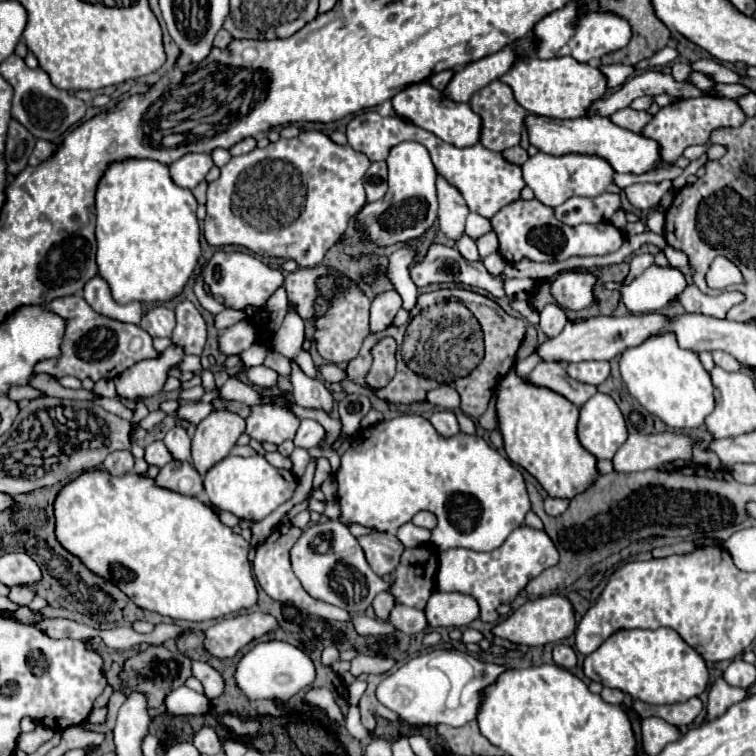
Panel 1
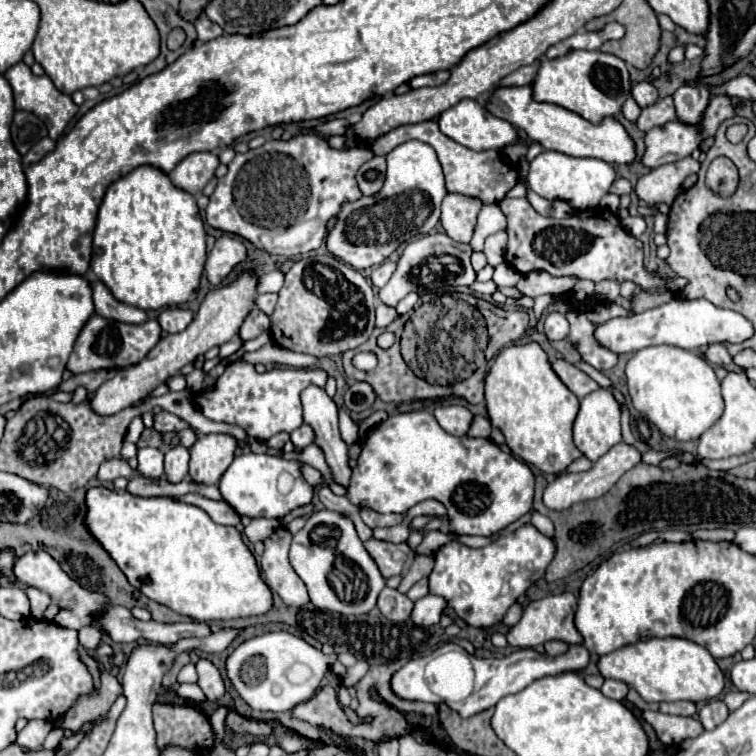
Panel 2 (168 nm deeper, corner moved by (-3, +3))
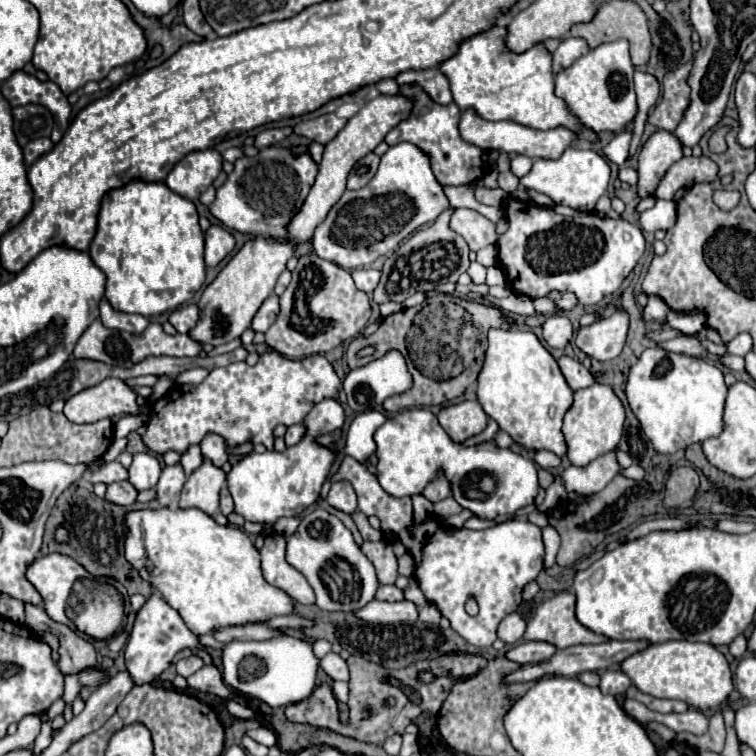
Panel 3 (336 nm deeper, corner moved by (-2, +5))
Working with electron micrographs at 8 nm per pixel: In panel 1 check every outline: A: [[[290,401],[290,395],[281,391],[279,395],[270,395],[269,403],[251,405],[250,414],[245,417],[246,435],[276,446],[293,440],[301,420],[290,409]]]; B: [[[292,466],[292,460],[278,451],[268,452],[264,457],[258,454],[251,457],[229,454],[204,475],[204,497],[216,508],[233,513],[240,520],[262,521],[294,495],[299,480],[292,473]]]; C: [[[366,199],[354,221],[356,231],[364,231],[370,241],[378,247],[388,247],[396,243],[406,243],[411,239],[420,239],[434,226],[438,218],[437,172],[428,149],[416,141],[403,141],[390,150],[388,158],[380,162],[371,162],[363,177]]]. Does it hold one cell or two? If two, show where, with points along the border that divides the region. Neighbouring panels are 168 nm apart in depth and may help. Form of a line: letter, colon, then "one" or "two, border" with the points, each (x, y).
A: one
B: two, border (265, 456), (277, 468), (291, 470)
C: two, border (385, 160), (388, 190), (380, 199), (367, 202)

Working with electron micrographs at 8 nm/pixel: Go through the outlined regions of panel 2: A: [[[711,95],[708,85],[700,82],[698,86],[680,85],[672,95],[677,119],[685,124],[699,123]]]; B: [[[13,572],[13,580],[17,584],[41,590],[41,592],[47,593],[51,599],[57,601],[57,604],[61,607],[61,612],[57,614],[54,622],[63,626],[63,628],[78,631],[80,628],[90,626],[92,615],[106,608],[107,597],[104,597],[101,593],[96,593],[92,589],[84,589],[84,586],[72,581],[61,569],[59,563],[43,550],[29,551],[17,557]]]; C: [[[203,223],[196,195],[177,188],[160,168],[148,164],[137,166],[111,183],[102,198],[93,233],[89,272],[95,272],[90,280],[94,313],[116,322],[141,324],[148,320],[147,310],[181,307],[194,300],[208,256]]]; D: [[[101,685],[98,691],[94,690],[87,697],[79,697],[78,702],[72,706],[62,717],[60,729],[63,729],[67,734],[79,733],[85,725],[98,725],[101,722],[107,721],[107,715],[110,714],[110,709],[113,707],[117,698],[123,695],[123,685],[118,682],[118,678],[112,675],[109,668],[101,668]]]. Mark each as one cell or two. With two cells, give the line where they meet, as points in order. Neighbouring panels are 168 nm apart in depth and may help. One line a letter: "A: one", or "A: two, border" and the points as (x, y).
A: one
B: one
C: two, border (93, 278), (97, 278), (116, 299), (140, 307), (145, 311)
D: one

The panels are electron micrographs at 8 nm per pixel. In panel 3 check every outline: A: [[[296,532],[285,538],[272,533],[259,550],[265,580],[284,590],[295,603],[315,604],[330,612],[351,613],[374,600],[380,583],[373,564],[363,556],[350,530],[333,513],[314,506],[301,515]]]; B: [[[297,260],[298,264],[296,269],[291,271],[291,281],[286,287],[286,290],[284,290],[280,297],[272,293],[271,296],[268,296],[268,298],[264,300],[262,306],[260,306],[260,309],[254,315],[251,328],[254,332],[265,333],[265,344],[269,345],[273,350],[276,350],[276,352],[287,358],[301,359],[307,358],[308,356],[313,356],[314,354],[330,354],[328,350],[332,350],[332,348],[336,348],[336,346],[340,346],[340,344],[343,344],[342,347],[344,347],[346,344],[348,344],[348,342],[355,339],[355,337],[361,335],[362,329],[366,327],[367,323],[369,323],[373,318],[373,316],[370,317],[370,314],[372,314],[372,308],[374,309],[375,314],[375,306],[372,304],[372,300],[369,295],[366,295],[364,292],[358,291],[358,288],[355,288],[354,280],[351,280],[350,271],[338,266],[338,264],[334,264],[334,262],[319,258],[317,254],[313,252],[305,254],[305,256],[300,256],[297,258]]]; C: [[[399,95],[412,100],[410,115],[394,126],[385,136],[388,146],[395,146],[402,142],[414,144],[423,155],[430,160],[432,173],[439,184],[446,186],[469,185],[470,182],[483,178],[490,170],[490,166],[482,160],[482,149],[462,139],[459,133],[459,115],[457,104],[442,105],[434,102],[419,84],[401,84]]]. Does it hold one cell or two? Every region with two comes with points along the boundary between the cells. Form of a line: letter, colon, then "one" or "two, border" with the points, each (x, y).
A: two, border (286, 538), (284, 548), (285, 559), (302, 574), (313, 591), (315, 602)
B: two, border (279, 297), (279, 311), (265, 332)
C: one

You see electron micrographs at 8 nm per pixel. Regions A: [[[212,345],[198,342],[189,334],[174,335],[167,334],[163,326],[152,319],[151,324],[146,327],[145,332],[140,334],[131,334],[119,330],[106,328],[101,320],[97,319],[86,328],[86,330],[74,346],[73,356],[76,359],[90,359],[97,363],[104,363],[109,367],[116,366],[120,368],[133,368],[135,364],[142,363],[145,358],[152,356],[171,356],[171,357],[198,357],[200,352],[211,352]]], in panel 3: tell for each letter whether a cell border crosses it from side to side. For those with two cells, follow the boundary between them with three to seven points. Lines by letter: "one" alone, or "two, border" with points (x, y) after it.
A: one

